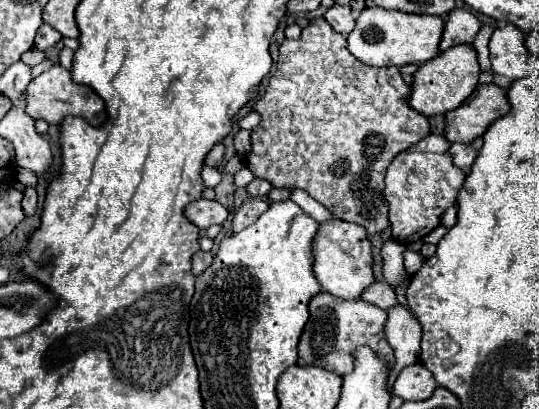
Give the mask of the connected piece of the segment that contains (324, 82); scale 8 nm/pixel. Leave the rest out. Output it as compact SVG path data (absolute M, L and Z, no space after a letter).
M316 17L310 19L310 25L306 25L300 33L298 39L284 39L284 43L280 45L280 59L276 65L276 73L270 77L270 83L266 85L266 93L254 103L254 111L262 117L260 125L256 125L256 129L252 129L252 151L246 157L246 167L252 167L252 173L260 179L270 181L274 187L296 187L296 189L304 189L310 197L314 197L318 203L326 205L328 209L332 209L332 213L338 219L350 221L350 223L358 223L362 227L366 227L366 231L372 233L382 233L390 221L388 221L388 203L384 199L384 175L388 165L392 163L392 159L406 151L408 147L412 147L416 141L424 139L430 133L430 123L428 117L424 117L422 113L414 111L408 105L408 97L412 93L412 87L406 85L406 81L400 75L398 67L368 67L362 61L358 61L346 47L346 37L336 33L328 21L324 21L324 17Z

